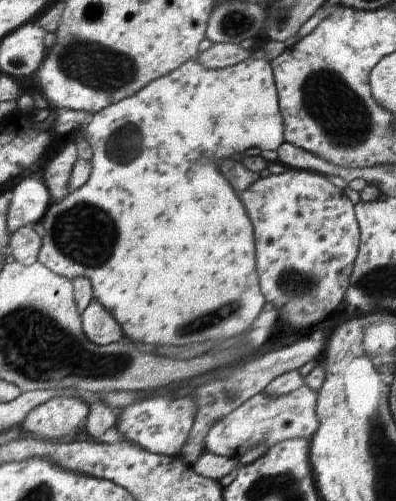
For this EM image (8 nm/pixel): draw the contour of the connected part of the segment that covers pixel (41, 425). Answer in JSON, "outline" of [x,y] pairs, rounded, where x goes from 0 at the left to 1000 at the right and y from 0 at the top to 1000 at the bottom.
{"outline":[[[134,792],[63,832],[53,860],[96,878],[194,868],[215,856],[225,810],[197,792]]]}

